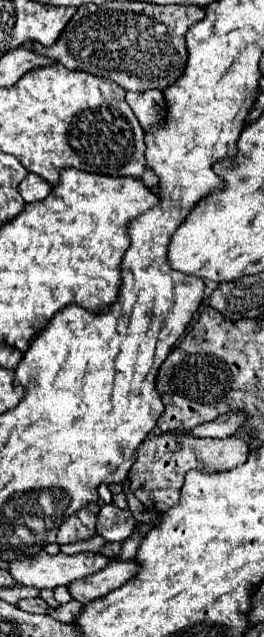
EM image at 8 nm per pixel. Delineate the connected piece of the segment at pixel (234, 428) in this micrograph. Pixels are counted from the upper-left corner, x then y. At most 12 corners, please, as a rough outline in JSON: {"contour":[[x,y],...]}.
{"contour":[[241,411],[191,429],[193,437],[231,437],[245,421]]}

